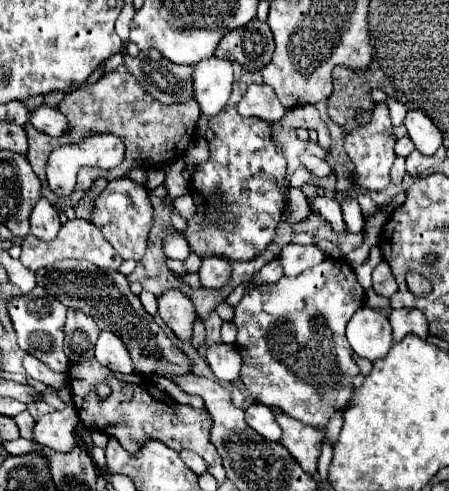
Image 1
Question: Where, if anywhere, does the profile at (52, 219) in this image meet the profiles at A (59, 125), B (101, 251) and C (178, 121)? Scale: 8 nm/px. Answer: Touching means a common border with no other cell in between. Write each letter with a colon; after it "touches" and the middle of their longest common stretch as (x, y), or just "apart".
A: apart
B: touches (46, 240)
C: touches (46, 198)

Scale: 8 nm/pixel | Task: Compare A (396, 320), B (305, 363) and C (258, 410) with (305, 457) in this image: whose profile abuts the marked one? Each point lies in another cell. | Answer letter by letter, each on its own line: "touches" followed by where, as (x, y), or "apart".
A: apart
B: touches (299, 420)
C: touches (279, 425)

